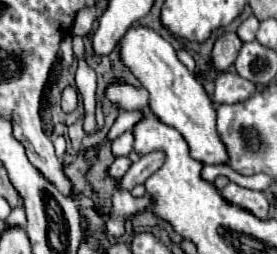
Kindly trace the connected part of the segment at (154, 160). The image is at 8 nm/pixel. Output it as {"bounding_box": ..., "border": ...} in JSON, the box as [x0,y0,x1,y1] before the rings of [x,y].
{"bounding_box":[117,151,165,191],"border":[[[155,151],[155,153],[149,153],[149,155],[143,155],[137,163],[133,163],[129,167],[129,171],[117,181],[117,189],[125,189],[125,191],[131,191],[137,183],[143,183],[147,177],[151,177],[163,163],[165,155],[161,151]]]}

